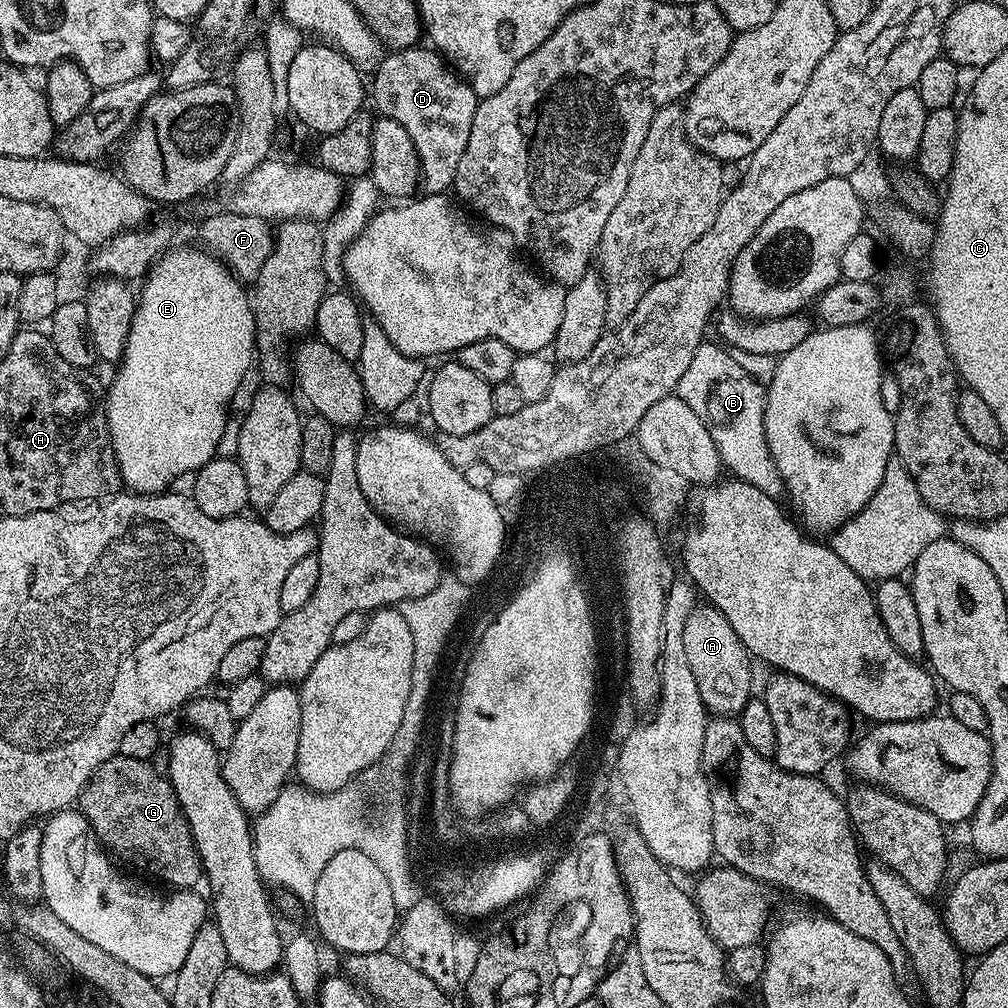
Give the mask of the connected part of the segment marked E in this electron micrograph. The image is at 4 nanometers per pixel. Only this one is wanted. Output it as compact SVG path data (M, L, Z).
M173 247L164 253L143 281L144 289L139 289L138 303L134 322L130 326L130 334L126 342L124 359L115 369L116 377L106 388L106 407L108 409L108 433L112 439L112 449L116 461L120 464L120 479L125 489L136 494L155 494L173 487L179 476L195 474L206 462L210 462L219 453L220 439L228 421L228 413L238 386L245 383L248 367L253 367L256 352L256 314L253 301L244 293L245 285L237 280L232 269L207 250L196 248Z

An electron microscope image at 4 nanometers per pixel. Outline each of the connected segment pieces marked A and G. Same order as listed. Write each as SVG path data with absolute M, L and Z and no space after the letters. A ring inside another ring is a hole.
M700 602L692 609L686 618L686 626L682 626L682 648L686 654L686 662L690 662L690 674L694 674L694 682L698 682L698 694L702 694L702 702L709 713L720 718L732 718L743 710L748 700L753 699L753 661L750 653L738 638L738 634L734 634L734 626L726 622L726 618L713 604Z
M119 754L110 757L106 762L102 762L102 766L98 766L98 770L89 778L88 785L80 793L78 808L90 822L101 844L121 865L129 864L164 884L173 884L173 889L192 890L197 887L196 883L199 880L201 883L202 880L200 851L192 840L188 819L180 809L172 783L167 775L161 769L159 772L154 765L152 760L126 758Z

